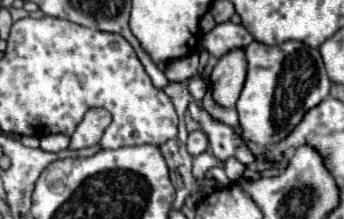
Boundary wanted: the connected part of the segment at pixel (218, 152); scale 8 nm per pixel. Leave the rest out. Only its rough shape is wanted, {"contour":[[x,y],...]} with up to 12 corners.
{"contour":[[195,101],[191,117],[209,137],[219,161],[235,157],[243,165],[253,163],[245,147],[233,143],[233,129],[213,117]]}

